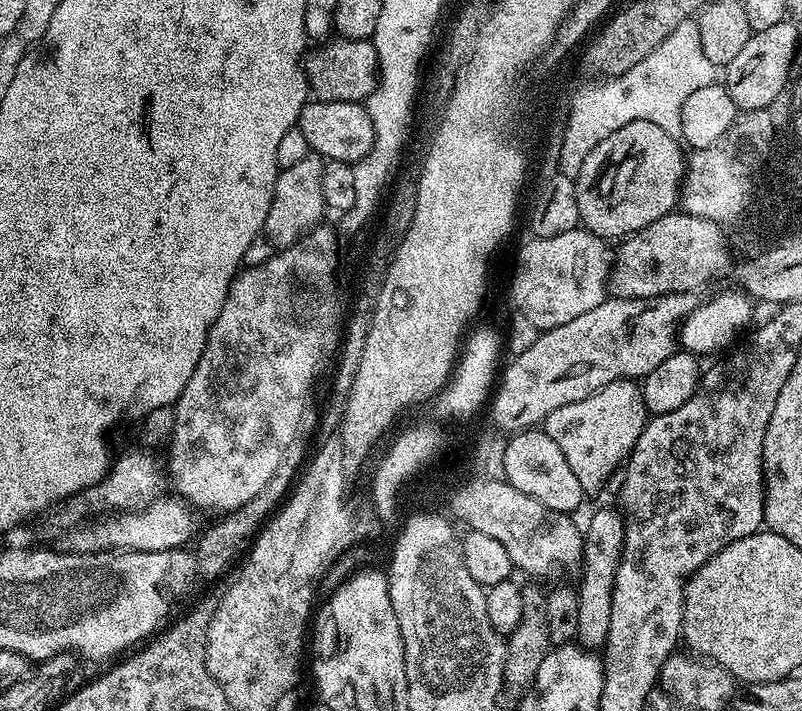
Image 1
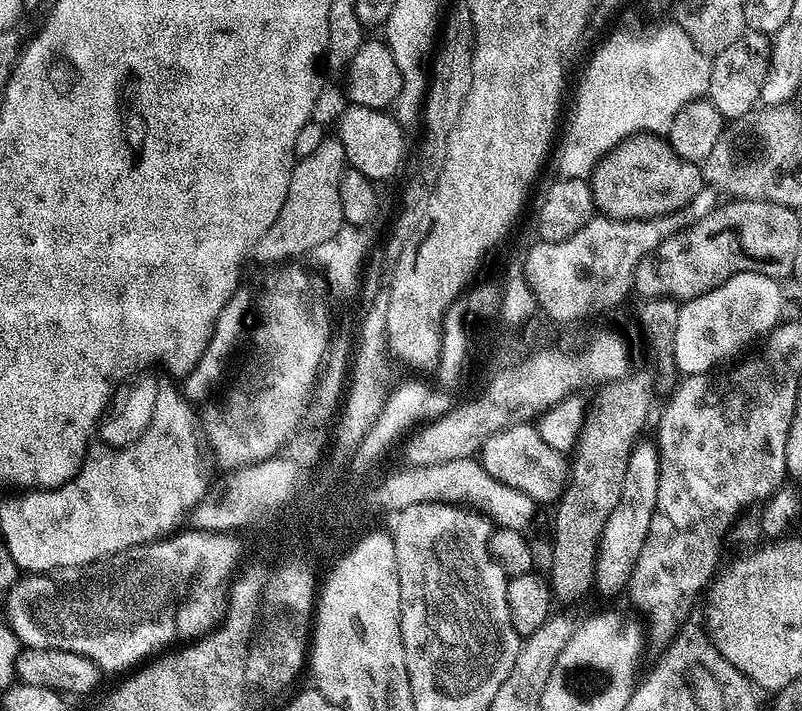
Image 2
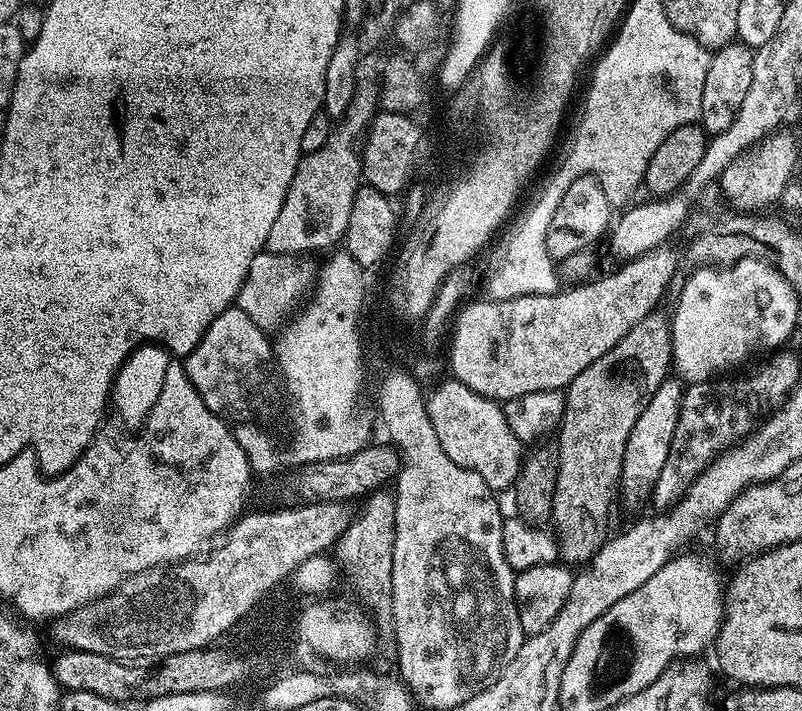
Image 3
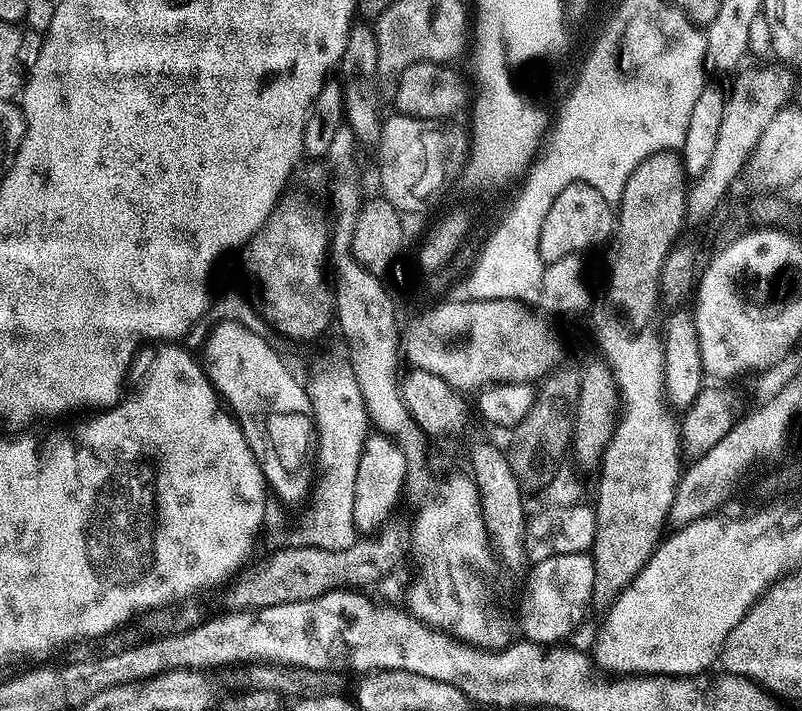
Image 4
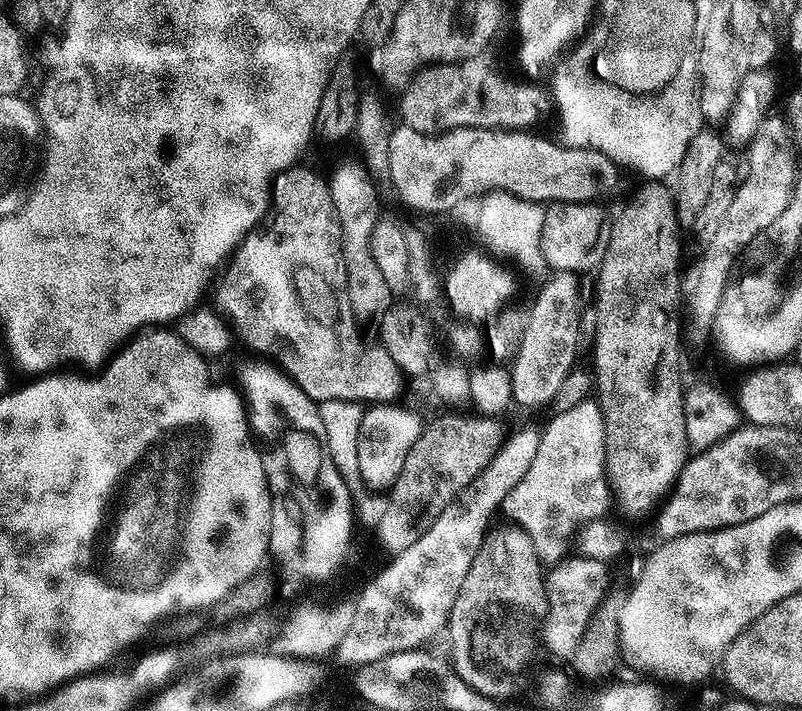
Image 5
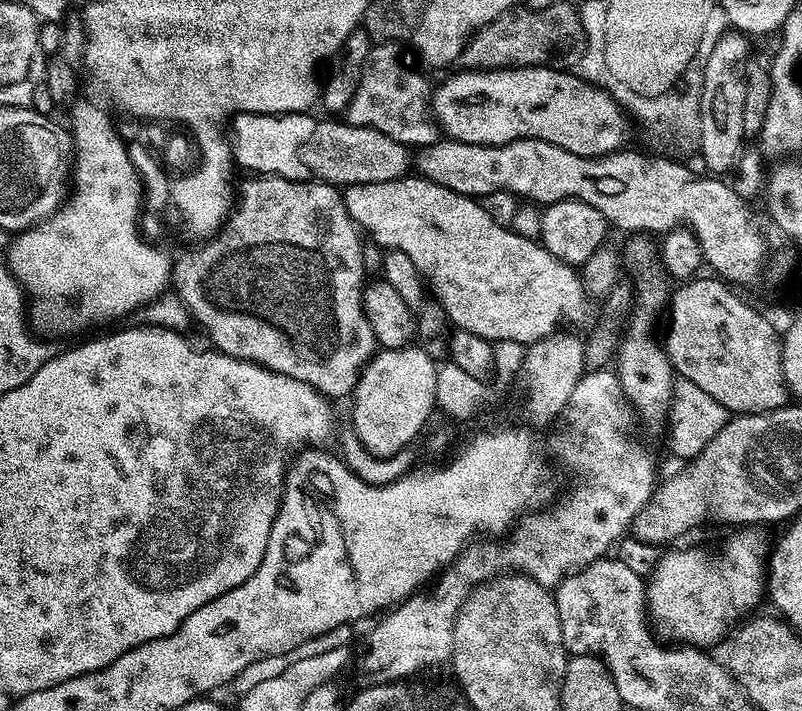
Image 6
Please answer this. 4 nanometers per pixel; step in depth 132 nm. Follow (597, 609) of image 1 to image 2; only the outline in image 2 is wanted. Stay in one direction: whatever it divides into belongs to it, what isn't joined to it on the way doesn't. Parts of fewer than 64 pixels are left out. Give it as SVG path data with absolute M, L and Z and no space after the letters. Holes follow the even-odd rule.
M641 439L632 447L630 462L626 462L626 478L622 482L622 498L618 498L618 506L610 510L610 518L606 518L606 526L602 530L600 549L596 555L595 585L612 590L627 585L632 576L634 566L638 562L638 554L642 554L642 542L646 542L646 534L650 530L650 518L654 514L654 506L658 502L658 470L660 469L660 449L651 439Z

